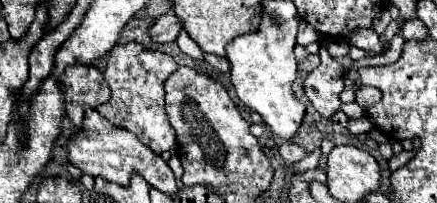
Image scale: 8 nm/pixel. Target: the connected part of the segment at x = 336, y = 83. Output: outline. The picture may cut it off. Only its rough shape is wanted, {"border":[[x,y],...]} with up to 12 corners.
{"border":[[326,51],[304,81],[304,93],[322,117],[340,109],[346,69]]}

